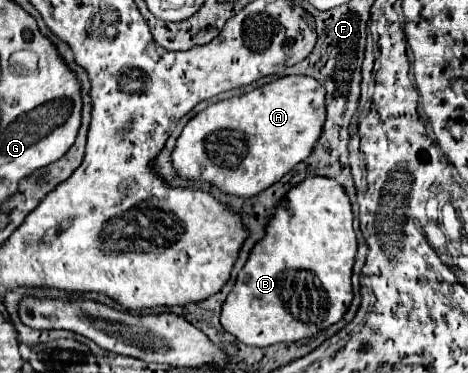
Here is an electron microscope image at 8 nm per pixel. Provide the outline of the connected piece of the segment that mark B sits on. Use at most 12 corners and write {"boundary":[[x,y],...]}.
{"boundary":[[345,189],[287,193],[223,303],[241,343],[301,341],[353,301]]}

